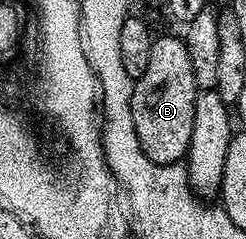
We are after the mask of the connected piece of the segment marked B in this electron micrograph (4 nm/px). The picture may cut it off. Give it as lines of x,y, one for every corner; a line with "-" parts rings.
156,36
151,43
145,75
135,81
131,100
133,127
139,146
155,165
174,165
186,158
193,133
196,96
186,44
180,38
178,41
175,37

